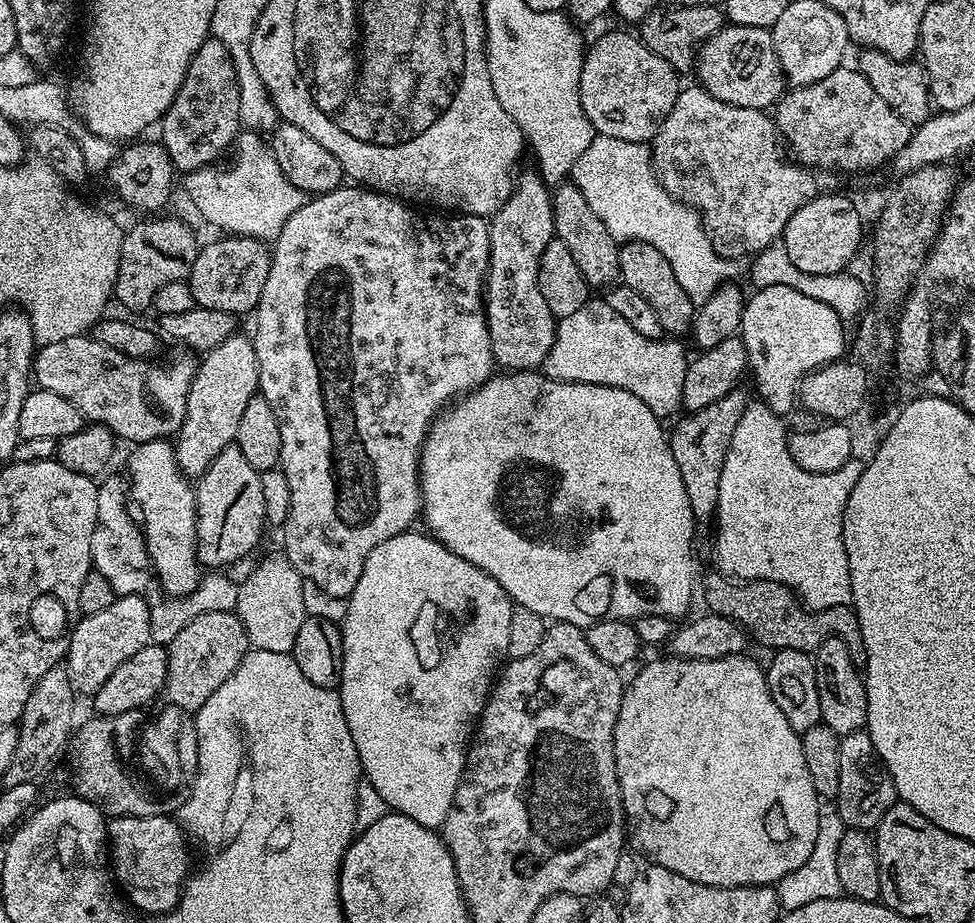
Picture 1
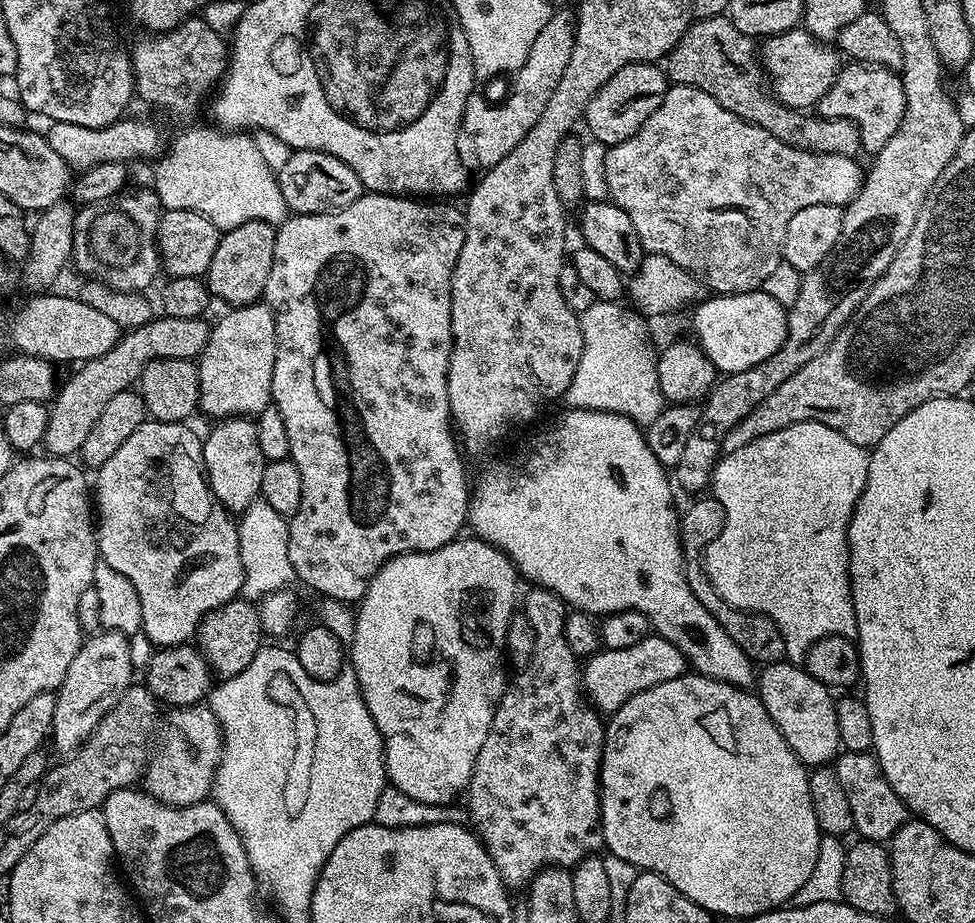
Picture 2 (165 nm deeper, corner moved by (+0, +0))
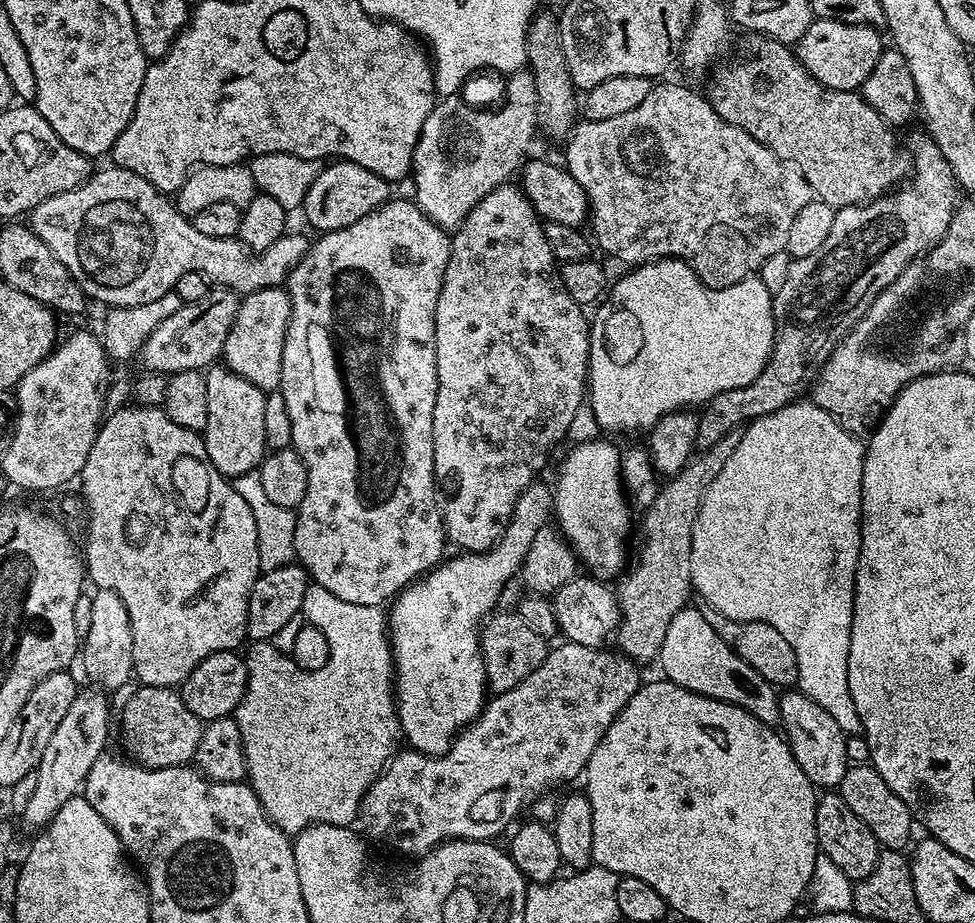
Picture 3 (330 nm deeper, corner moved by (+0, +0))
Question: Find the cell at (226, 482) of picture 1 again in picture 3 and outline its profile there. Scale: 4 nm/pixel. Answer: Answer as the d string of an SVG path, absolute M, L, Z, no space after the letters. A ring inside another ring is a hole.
M227 366L209 367L204 372L204 377L206 378L206 426L202 435L210 462L225 478L256 472L266 455L265 392L254 386L254 382L246 382L246 378L234 374Z

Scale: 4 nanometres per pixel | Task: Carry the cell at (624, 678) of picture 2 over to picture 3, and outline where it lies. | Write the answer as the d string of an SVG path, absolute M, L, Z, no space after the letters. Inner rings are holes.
M560 642L530 678L518 682L514 690L495 693L447 752L431 757L415 750L397 751L360 804L358 824L363 835L369 841L381 840L396 852L419 858L446 840L492 842L499 832L507 833L521 819L520 811L552 790L548 788L575 776L577 779L583 773L590 754L594 754L594 746L610 730L610 722L618 718L622 706L640 689L642 677L636 669L637 661L629 660L619 651L608 651Z

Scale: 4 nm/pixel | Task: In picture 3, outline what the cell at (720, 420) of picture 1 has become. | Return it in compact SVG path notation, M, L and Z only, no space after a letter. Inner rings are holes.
M919 131L909 138L908 144L906 143L910 153L910 179L901 183L891 194L879 196L868 204L836 209L834 226L830 226L830 238L826 238L822 247L814 250L814 254L806 254L806 258L793 260L790 271L786 274L786 282L782 282L781 288L772 297L777 338L768 364L762 374L754 378L754 382L741 388L726 390L703 405L699 413L697 449L708 448L727 432L739 429L760 416L782 410L787 404L803 397L800 395L803 392L805 395L806 389L819 376L824 363L832 357L832 351L864 317L866 310L870 310L878 294L882 294L882 290L888 288L890 282L894 282L894 278L898 278L898 274L902 274L908 264L923 256L944 237L958 204L958 185L950 170L950 162L946 162L946 158L942 156L942 150L927 131Z

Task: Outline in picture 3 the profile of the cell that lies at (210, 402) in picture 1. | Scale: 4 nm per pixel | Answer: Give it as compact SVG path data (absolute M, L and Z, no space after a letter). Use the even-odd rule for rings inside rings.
M283 287L263 288L249 292L238 306L238 318L226 338L223 363L234 374L254 382L265 394L275 392L282 382L282 346L286 342L286 330L292 317L292 303Z

